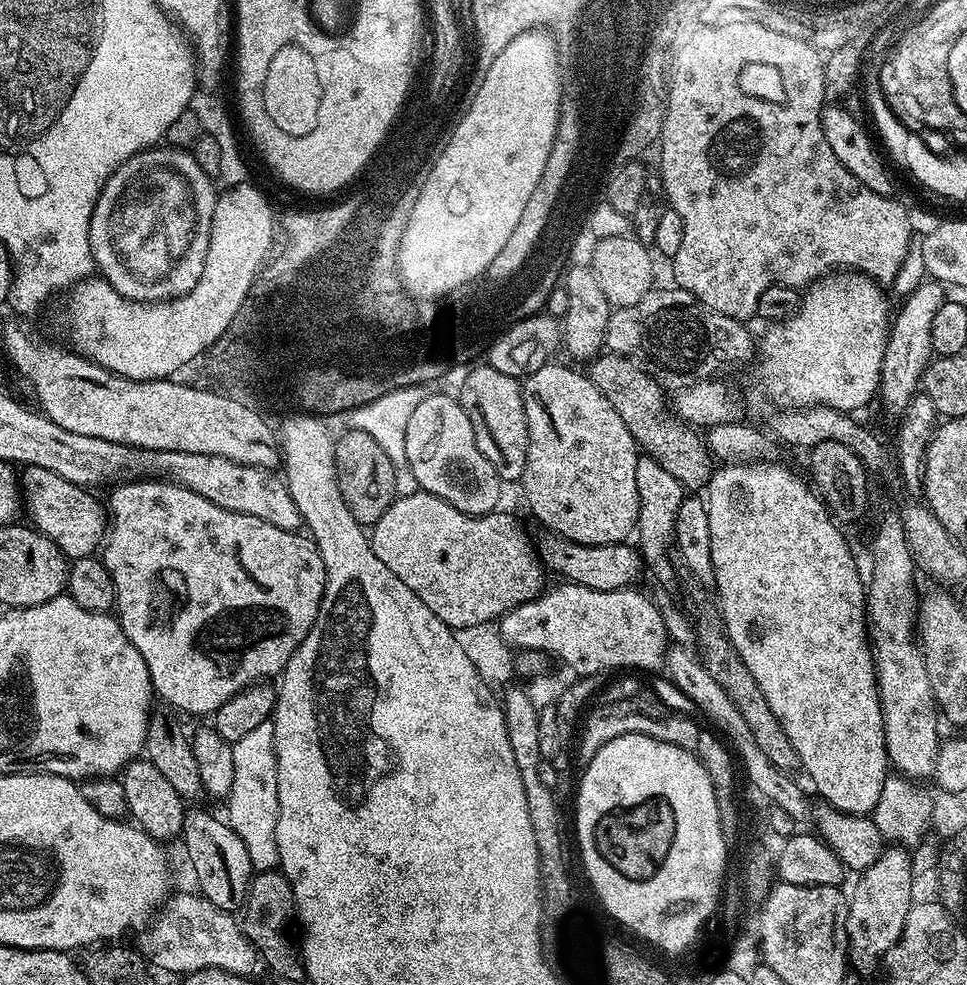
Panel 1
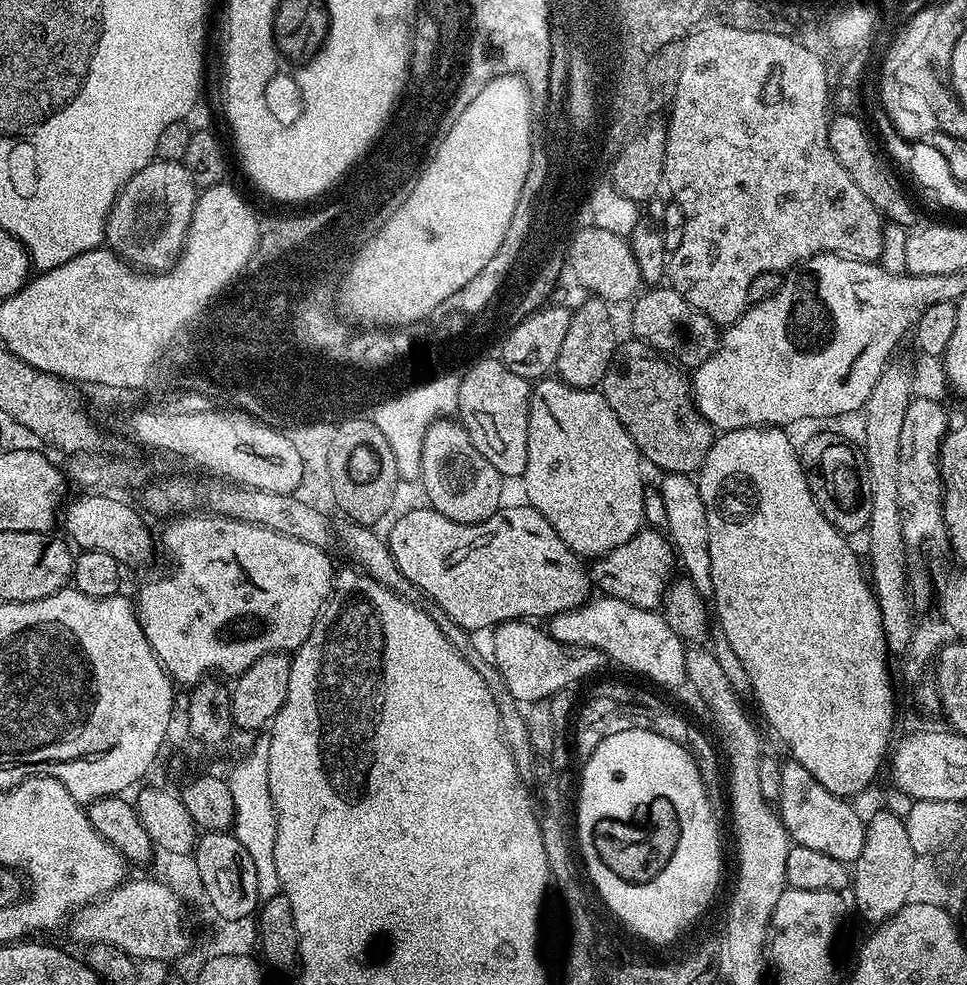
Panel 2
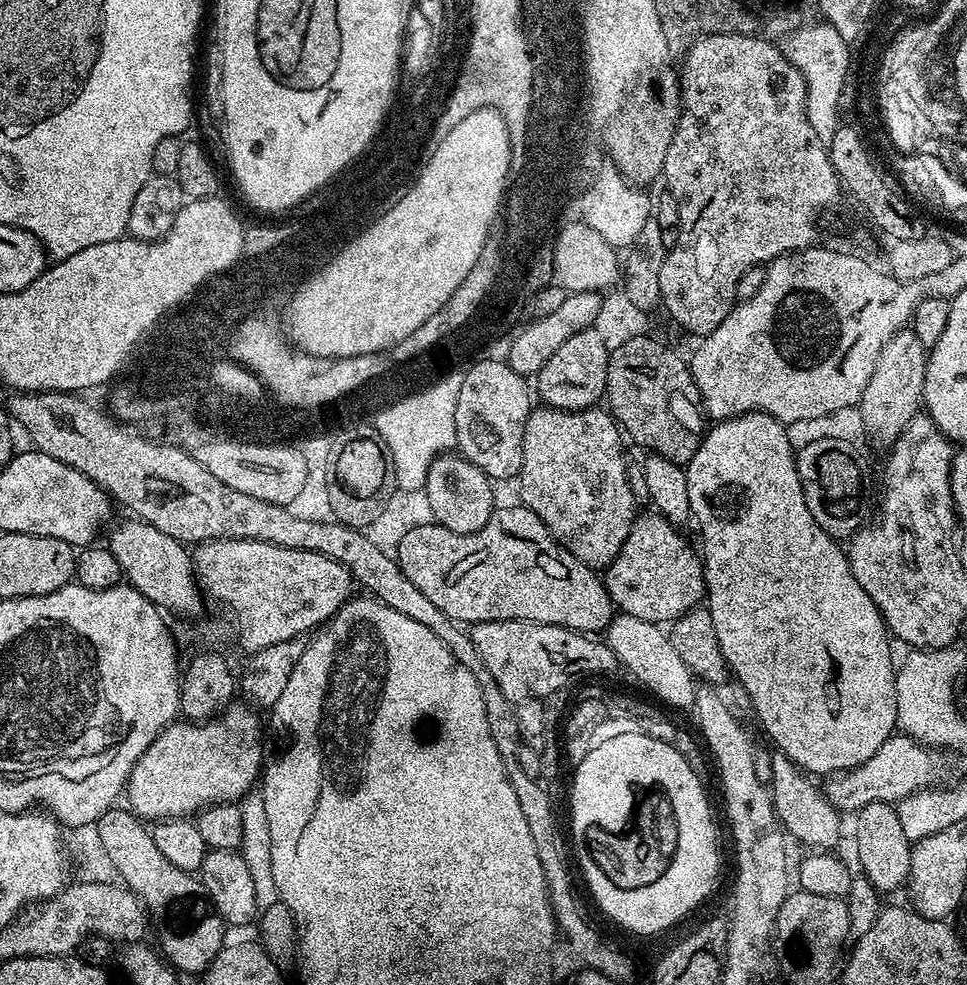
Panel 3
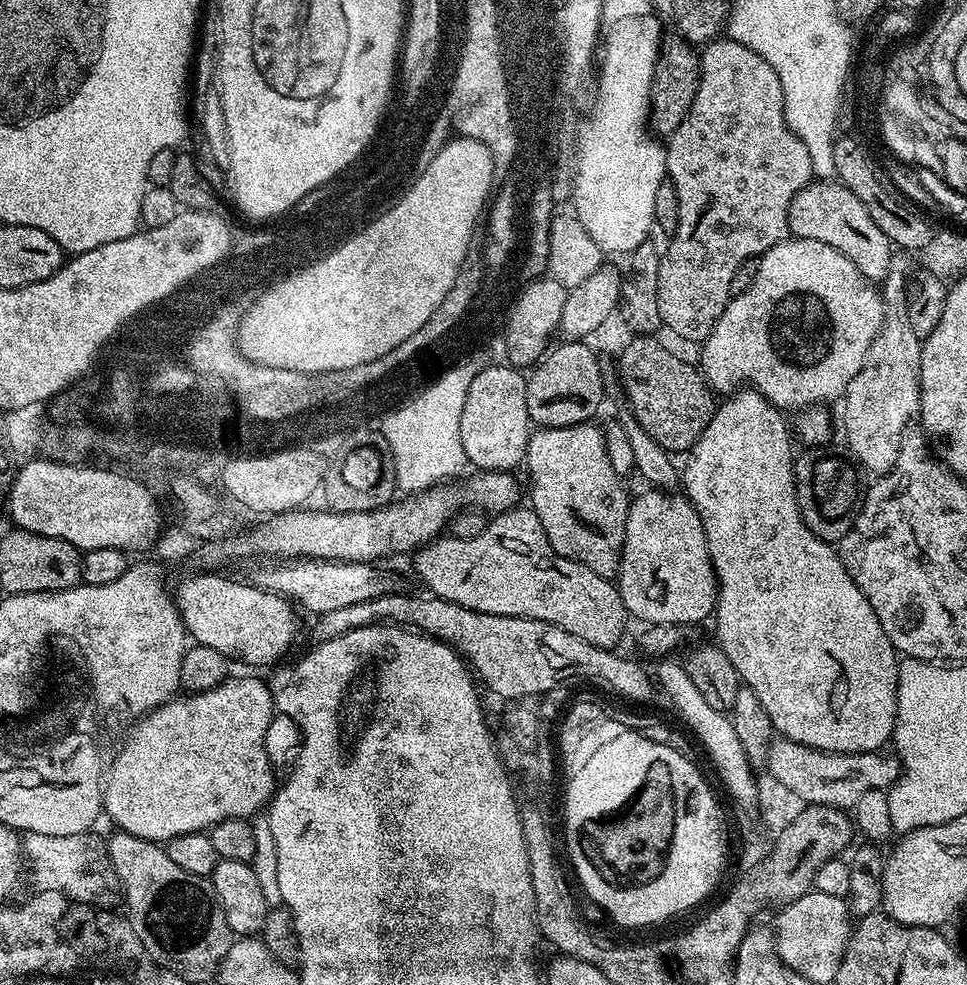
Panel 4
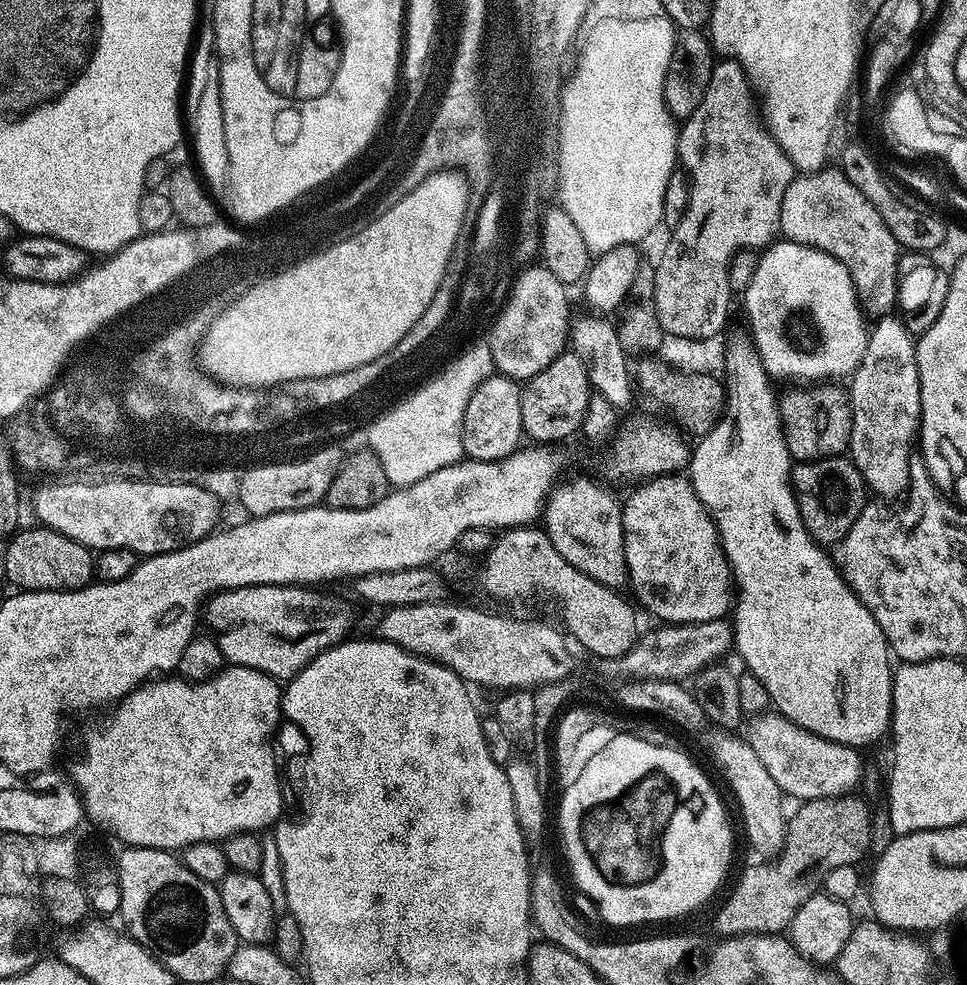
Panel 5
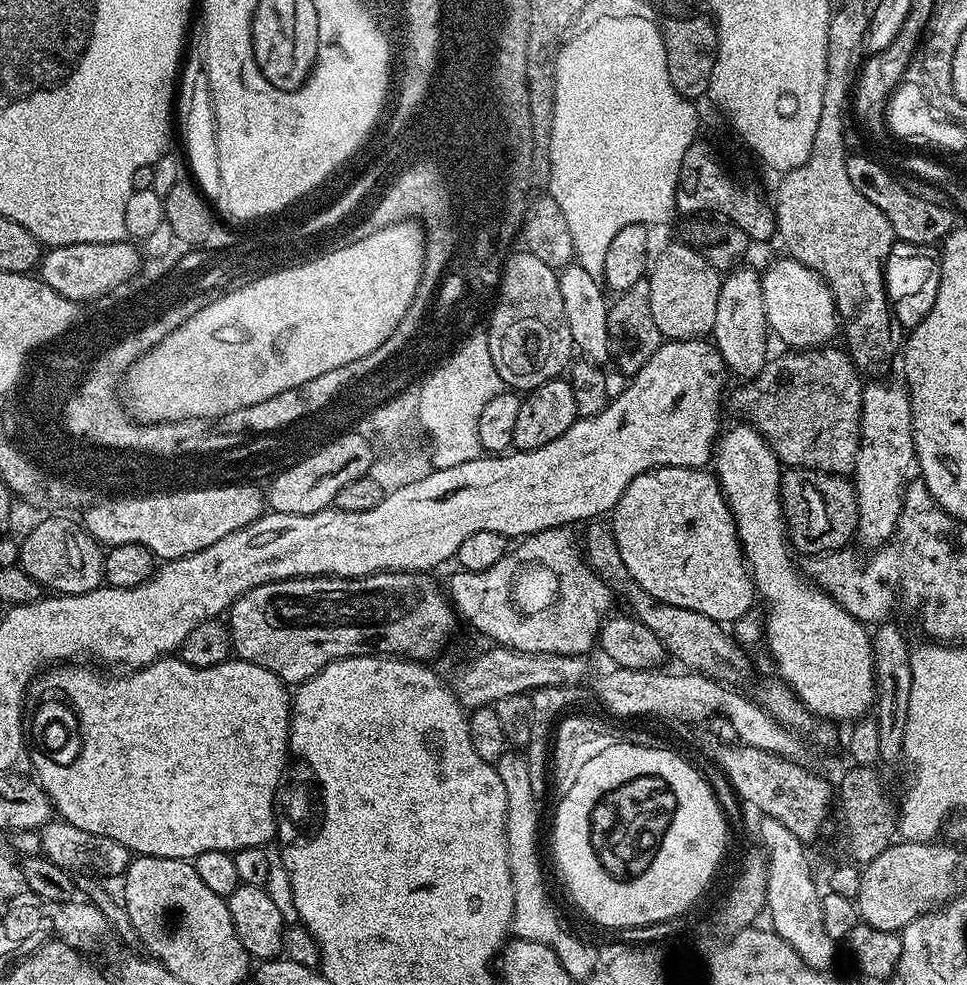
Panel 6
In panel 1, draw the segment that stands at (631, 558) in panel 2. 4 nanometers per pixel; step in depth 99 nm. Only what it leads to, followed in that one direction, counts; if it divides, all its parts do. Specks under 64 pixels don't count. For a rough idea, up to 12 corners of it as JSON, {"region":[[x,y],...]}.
{"region":[[538,540],[549,573],[619,592],[642,572],[631,543]]}

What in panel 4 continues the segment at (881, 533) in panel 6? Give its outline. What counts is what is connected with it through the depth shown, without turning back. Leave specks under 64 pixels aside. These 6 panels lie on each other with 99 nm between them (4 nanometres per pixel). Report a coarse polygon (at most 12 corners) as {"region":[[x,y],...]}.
{"region":[[877,340],[844,391],[846,448],[891,473],[920,414],[920,340]]}

